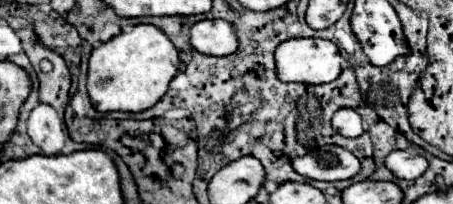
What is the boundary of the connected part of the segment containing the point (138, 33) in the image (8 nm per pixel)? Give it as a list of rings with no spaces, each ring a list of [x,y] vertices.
[[[134,25],[100,47],[92,49],[88,67],[88,95],[98,111],[150,109],[168,91],[168,83],[178,73],[178,51],[162,29],[156,25]]]

